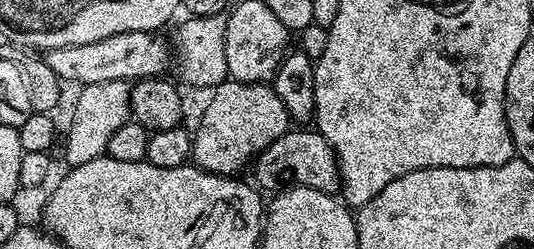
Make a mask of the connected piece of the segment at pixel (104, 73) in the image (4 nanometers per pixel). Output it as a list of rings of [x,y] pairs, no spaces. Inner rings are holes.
[[[122,31],[110,39],[98,39],[98,43],[82,43],[74,47],[54,47],[47,50],[46,60],[50,71],[75,87],[127,81],[135,83],[141,77],[158,77],[167,74],[168,64],[174,61],[174,49],[160,38],[159,32]]]

